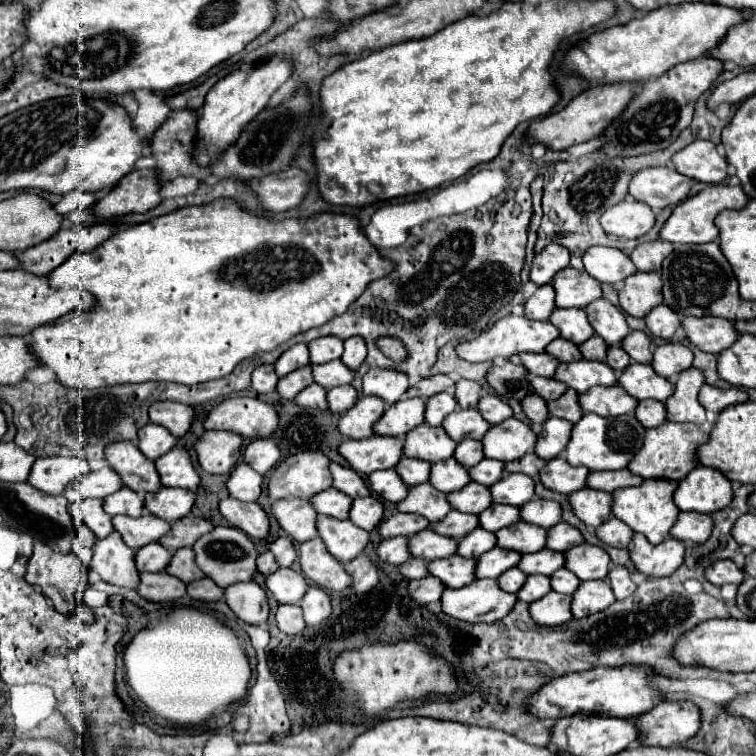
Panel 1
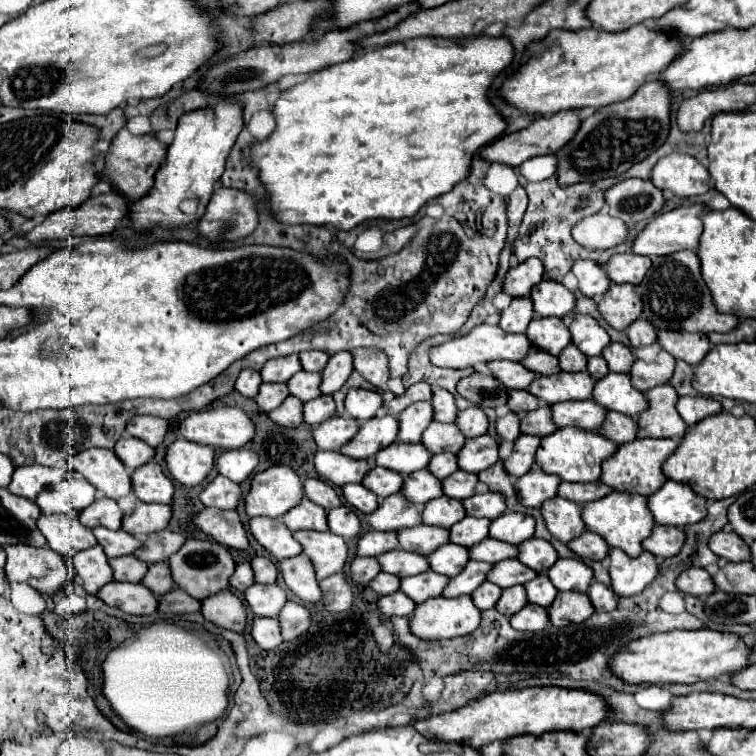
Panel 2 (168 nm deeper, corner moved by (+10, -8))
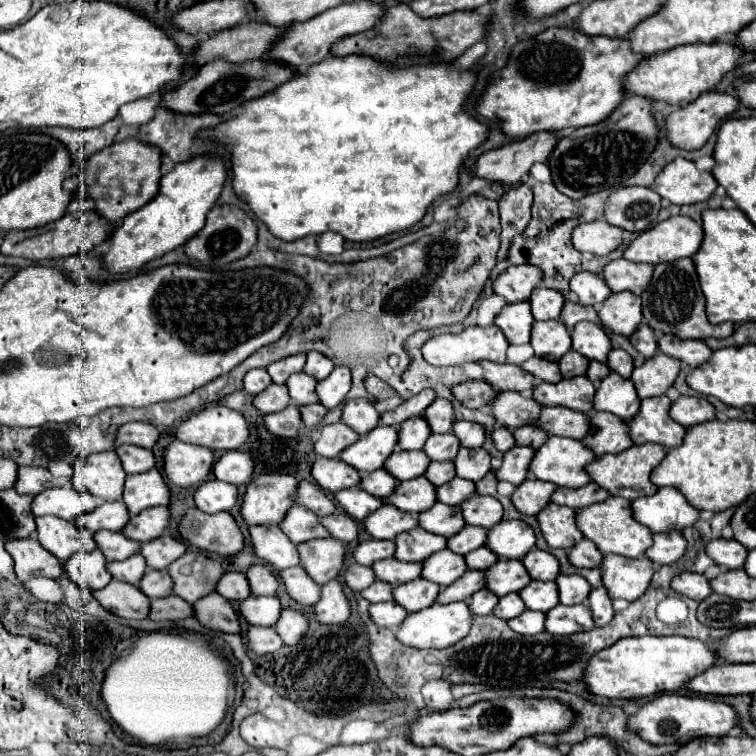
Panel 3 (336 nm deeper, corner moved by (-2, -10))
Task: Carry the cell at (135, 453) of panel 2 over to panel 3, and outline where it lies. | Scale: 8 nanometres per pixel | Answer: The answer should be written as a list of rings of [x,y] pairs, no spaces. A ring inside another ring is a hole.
[[[124,444],[124,446],[116,448],[116,454],[118,454],[126,474],[142,474],[142,472],[148,472],[150,468],[154,468],[154,454],[146,448]]]

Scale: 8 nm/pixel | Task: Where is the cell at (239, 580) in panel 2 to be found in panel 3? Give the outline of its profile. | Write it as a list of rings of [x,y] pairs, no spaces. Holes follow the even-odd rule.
[[[226,572],[216,584],[216,592],[230,602],[240,602],[240,600],[248,598],[250,588],[248,588],[248,580],[244,580],[242,572]]]

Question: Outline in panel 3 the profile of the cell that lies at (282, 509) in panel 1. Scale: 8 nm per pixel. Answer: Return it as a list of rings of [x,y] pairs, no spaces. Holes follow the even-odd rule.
[[[250,526],[248,532],[254,554],[274,570],[286,570],[298,564],[300,556],[296,556],[296,546],[278,526]]]

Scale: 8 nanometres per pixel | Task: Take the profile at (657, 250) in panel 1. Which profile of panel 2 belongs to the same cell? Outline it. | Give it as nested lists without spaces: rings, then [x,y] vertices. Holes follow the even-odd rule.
[[[614,254],[606,268],[608,268],[608,276],[612,282],[628,282],[628,284],[640,284],[644,274],[648,272],[648,268],[652,266],[648,256],[640,256],[640,254]]]

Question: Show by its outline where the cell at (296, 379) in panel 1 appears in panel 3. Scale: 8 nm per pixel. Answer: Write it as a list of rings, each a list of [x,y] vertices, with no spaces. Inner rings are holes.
[[[270,384],[264,392],[254,396],[256,410],[260,410],[262,414],[272,414],[272,412],[280,412],[290,404],[290,396],[288,396],[288,388],[286,386],[278,386],[278,384]]]

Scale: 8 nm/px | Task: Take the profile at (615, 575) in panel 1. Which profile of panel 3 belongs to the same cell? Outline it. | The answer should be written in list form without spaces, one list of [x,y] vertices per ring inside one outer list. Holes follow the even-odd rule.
[[[602,586],[590,592],[588,604],[590,604],[590,610],[592,610],[594,626],[606,626],[612,620],[612,616],[614,616],[612,600],[608,598],[608,592],[604,592]]]

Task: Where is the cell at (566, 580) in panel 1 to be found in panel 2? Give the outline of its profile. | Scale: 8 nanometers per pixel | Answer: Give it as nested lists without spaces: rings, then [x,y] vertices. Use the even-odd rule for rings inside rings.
[[[540,572],[532,582],[524,584],[524,588],[526,588],[526,594],[528,594],[528,602],[544,606],[544,608],[552,606],[552,600],[558,594],[556,586],[550,582],[546,572]]]

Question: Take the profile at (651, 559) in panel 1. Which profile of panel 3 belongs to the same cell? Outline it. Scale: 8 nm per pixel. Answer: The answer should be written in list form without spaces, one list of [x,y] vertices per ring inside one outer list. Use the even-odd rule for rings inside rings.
[[[604,556],[600,570],[608,596],[612,600],[624,598],[628,602],[640,598],[646,592],[654,574],[654,566],[646,556],[636,560],[628,560],[624,556]]]

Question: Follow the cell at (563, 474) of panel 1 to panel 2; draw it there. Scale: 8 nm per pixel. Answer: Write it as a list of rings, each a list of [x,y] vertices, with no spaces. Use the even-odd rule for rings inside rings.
[[[536,468],[526,472],[524,476],[516,478],[516,490],[520,496],[520,502],[530,508],[540,508],[546,500],[554,498],[560,486],[560,478],[556,474],[546,474],[544,470]]]

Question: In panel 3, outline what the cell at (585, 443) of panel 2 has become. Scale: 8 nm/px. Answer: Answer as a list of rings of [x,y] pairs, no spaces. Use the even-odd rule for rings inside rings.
[[[548,436],[548,440],[536,450],[528,470],[536,480],[552,482],[562,488],[580,488],[588,484],[584,466],[596,458],[592,450],[584,448],[580,440],[564,440]]]

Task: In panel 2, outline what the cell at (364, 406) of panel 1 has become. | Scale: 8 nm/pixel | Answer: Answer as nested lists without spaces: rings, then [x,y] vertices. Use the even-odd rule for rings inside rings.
[[[334,416],[314,430],[314,438],[320,450],[340,450],[346,442],[350,442],[360,430],[358,420],[350,416]]]

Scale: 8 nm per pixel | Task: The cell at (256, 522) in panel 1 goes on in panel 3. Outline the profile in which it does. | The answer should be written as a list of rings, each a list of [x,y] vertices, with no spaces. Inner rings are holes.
[[[188,508],[178,524],[184,542],[218,556],[232,556],[244,548],[244,536],[228,512],[204,514]]]

